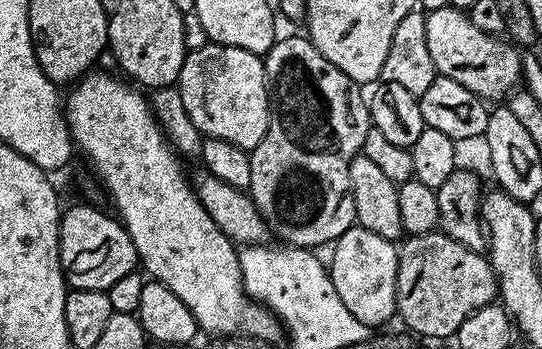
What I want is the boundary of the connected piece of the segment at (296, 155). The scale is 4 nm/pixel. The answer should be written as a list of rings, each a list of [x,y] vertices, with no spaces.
[[[306,35],[276,39],[263,60],[263,69],[267,75],[271,117],[265,138],[261,138],[259,145],[249,152],[249,195],[266,220],[268,229],[274,235],[276,232],[284,245],[315,250],[318,244],[330,245],[338,240],[345,230],[356,223],[349,166],[352,158],[362,153],[365,134],[369,134],[373,127],[371,109],[365,96],[359,93],[362,91],[355,81],[337,70],[337,66],[333,66],[333,62],[329,62],[329,58],[325,58],[325,54],[321,54],[321,50],[317,50],[317,46],[313,46]]]

